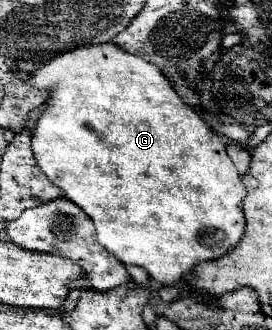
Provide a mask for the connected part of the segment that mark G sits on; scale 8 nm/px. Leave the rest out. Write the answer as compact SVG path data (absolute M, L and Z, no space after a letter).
M105 42L105 44L89 44L89 46L81 46L81 48L57 54L55 58L49 60L49 64L43 64L41 68L37 68L33 72L29 84L37 90L49 92L49 106L45 108L45 112L41 112L41 116L35 124L35 132L31 136L33 156L41 168L41 172L55 186L59 186L65 192L67 200L77 204L93 220L99 244L105 246L111 254L115 254L123 264L141 266L149 272L149 276L155 282L159 282L163 286L173 286L185 274L191 274L197 262L215 260L219 256L225 256L227 252L231 252L231 248L237 246L237 242L245 230L245 216L243 216L243 208L241 208L245 192L243 192L241 178L235 172L235 166L231 164L221 138L205 124L205 120L197 112L193 112L193 108L189 104L183 102L183 98L175 92L169 78L163 76L163 72L159 68L155 68L153 64L149 64L147 60L143 60L135 54L129 54L127 50L119 48L113 42Z

